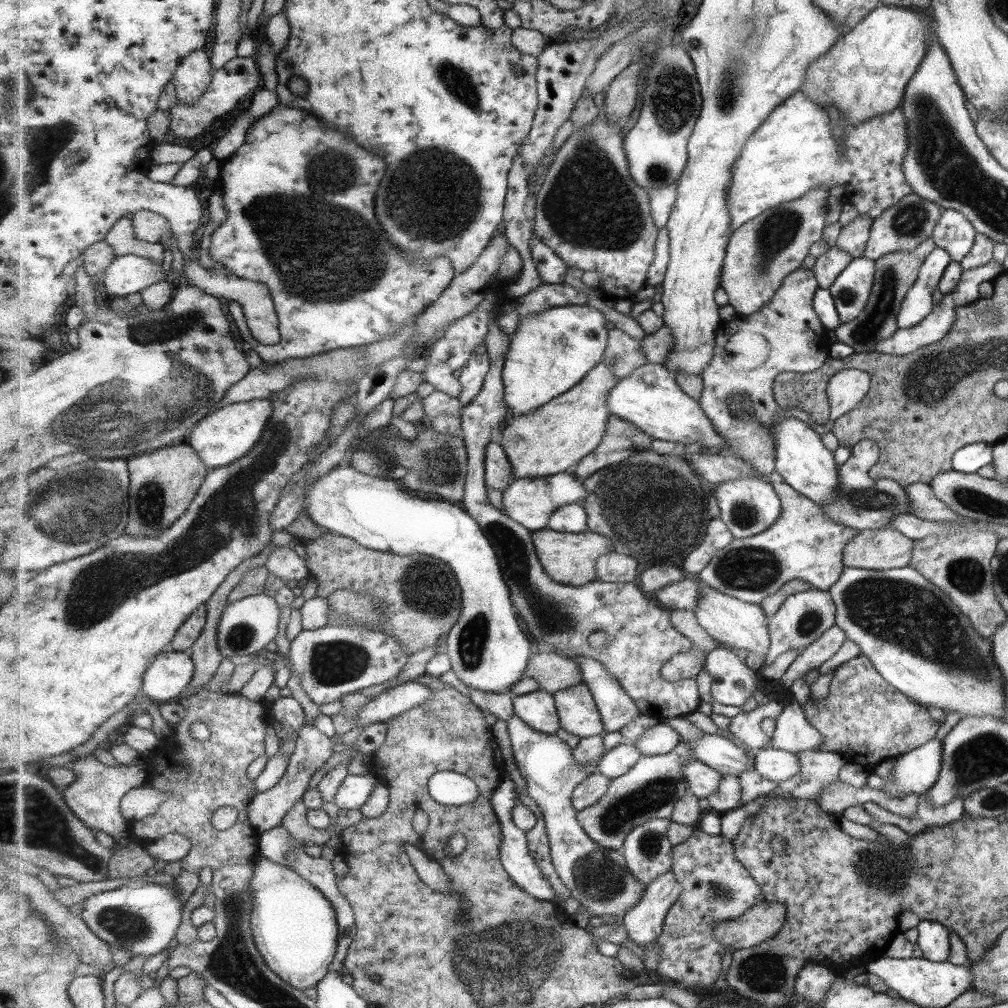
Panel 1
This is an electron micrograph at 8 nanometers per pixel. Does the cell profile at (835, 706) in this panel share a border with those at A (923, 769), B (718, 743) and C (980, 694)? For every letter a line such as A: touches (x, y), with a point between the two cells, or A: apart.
A: touches (913, 749)
B: apart
C: touches (886, 680)

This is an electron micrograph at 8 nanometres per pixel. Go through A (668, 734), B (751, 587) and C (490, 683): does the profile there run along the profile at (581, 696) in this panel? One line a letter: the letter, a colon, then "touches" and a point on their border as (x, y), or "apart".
A: apart
B: apart
C: apart

